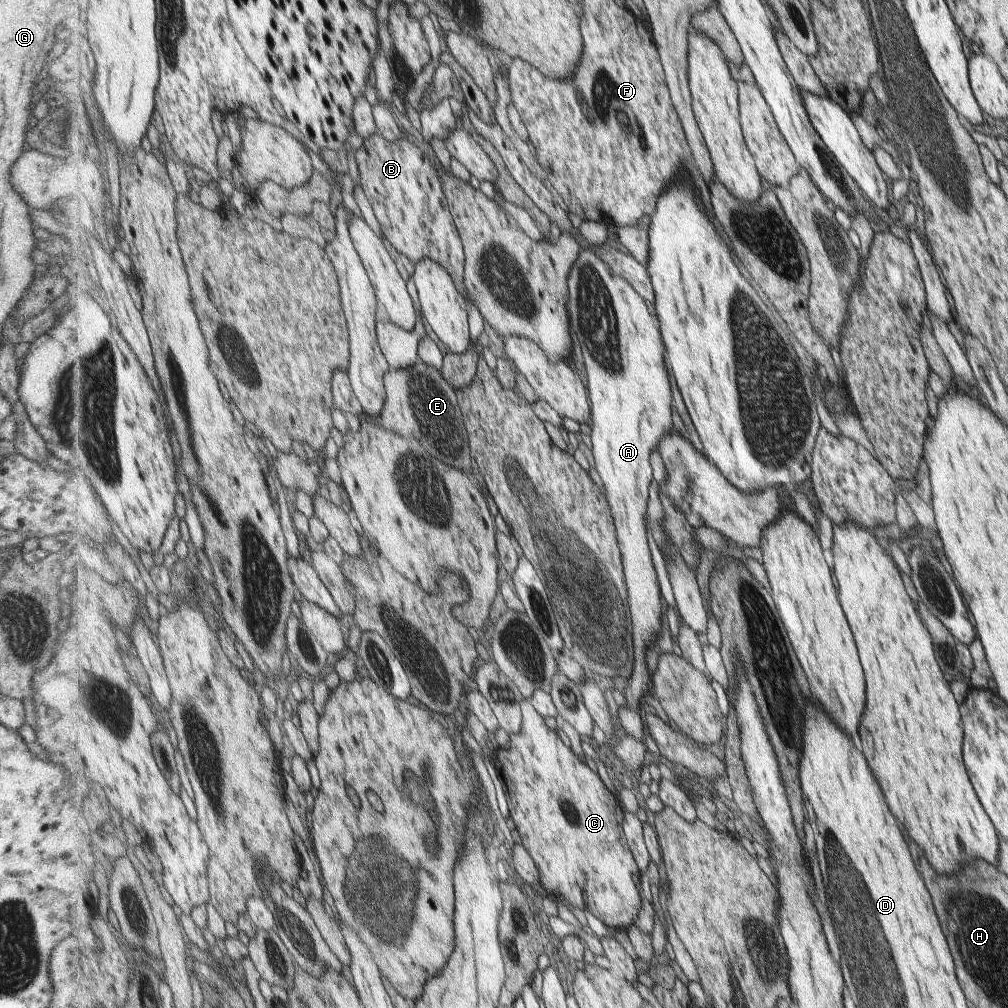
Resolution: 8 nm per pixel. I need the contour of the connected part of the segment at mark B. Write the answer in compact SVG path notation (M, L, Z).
M377 133L363 142L356 152L356 161L360 184L373 204L384 235L389 237L393 246L411 260L419 262L429 258L441 263L453 277L459 292L469 299L463 278L467 262L463 240L459 238L458 226L453 224L449 214L450 206L445 199L441 180L435 180L437 170L425 152L409 140L391 142Z

